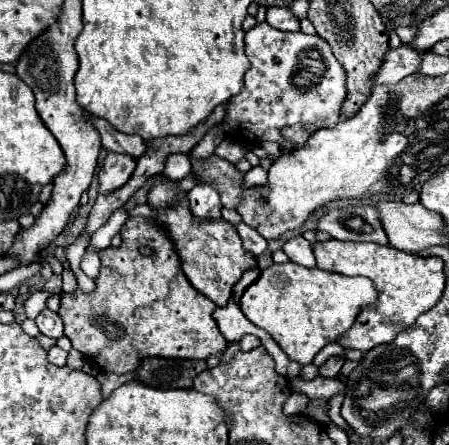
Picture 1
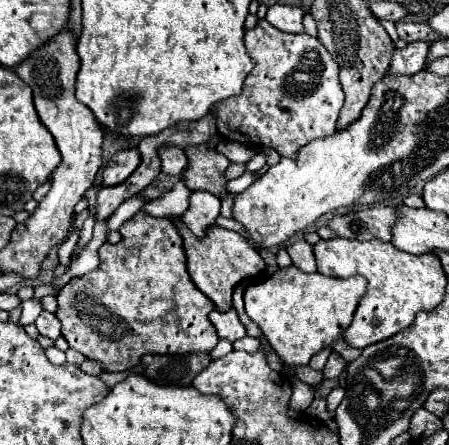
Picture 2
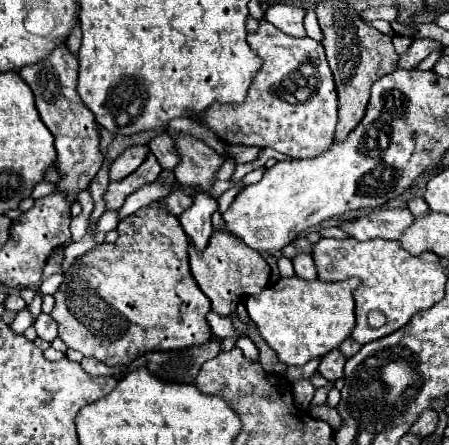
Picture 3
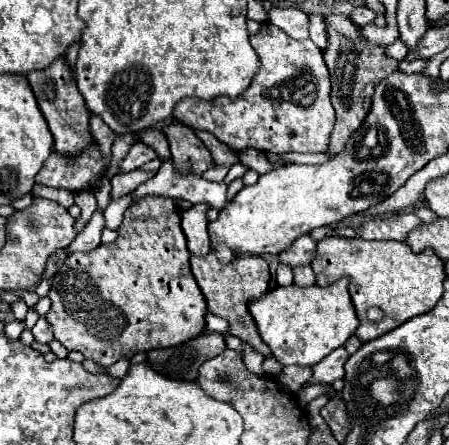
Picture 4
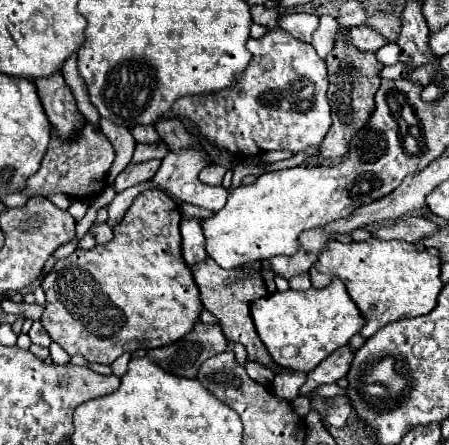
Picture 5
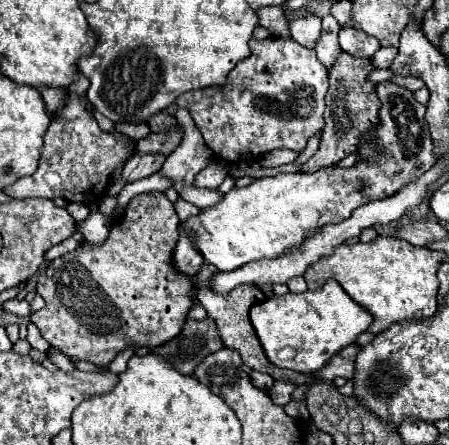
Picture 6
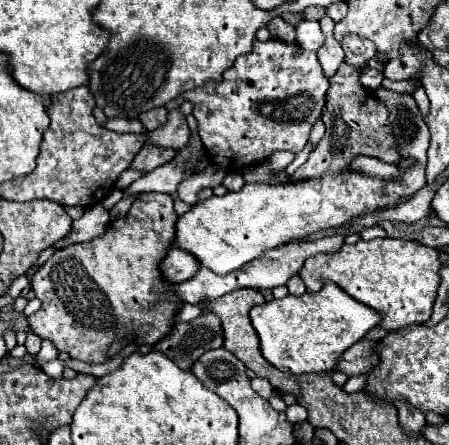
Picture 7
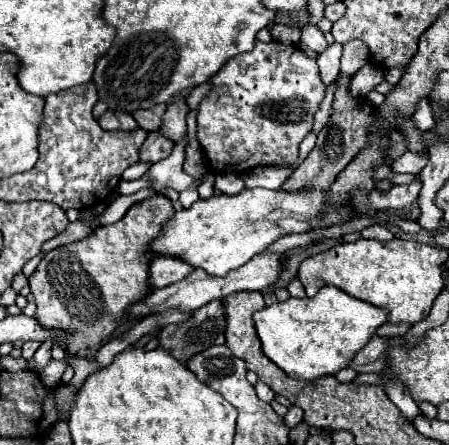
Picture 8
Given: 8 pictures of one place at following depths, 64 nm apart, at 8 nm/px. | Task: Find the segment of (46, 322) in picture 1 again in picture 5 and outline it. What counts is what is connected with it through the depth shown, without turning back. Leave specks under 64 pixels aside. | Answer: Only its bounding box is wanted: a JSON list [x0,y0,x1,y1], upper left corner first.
[28,320,52,346]

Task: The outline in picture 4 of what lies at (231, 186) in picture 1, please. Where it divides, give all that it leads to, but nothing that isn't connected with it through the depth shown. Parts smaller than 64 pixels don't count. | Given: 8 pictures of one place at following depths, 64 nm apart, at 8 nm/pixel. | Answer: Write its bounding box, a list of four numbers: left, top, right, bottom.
[164,124,216,176]

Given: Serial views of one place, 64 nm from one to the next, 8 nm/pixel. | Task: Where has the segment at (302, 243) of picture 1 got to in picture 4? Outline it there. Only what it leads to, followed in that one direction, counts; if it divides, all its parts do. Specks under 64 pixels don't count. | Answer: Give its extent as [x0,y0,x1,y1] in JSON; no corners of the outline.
[294,264,316,286]

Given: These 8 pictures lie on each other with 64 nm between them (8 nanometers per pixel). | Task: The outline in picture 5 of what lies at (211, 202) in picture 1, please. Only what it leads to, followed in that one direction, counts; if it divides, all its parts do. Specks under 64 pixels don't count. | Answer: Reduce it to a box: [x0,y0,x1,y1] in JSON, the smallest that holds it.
[180,218,206,264]

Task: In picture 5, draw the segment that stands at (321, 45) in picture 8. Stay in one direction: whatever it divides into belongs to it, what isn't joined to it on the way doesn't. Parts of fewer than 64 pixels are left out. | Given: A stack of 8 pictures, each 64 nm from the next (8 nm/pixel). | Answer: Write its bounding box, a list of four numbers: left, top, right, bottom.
[278,12,318,42]

